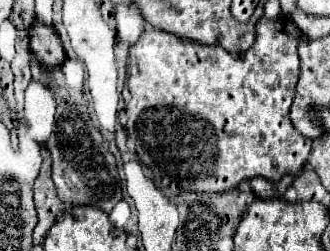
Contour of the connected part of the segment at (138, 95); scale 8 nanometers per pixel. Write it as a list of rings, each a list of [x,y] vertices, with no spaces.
[[[277,17],[277,19],[261,19],[257,23],[257,37],[251,49],[247,49],[241,55],[227,53],[219,45],[203,45],[203,43],[193,43],[193,41],[183,41],[181,37],[175,37],[173,33],[167,31],[145,31],[139,41],[131,47],[129,51],[129,79],[127,79],[127,89],[129,89],[129,103],[125,107],[127,115],[127,139],[131,143],[131,149],[137,153],[139,161],[145,165],[149,177],[153,183],[161,189],[165,197],[177,197],[181,191],[193,191],[193,193],[225,193],[229,189],[235,189],[241,181],[249,181],[253,177],[265,177],[273,183],[277,183],[283,175],[293,175],[297,177],[301,167],[305,165],[309,153],[311,153],[311,139],[303,137],[291,123],[289,119],[289,107],[293,103],[295,95],[295,83],[299,79],[299,57],[297,57],[297,45],[301,43],[301,31],[297,25],[291,21],[291,17]]]

